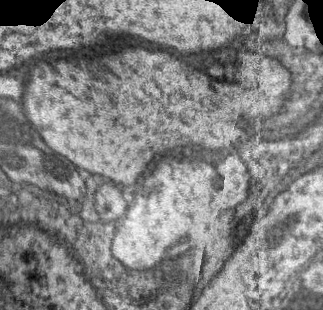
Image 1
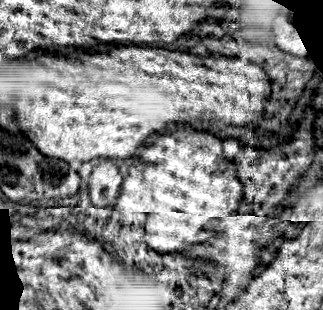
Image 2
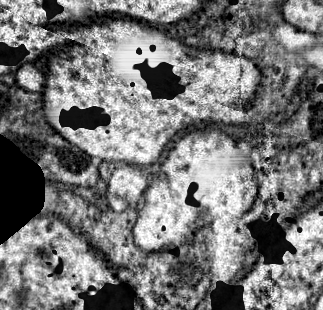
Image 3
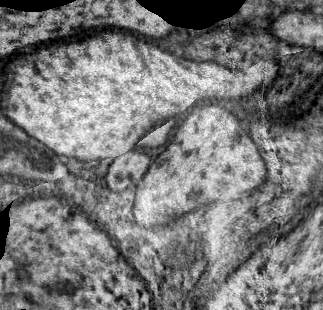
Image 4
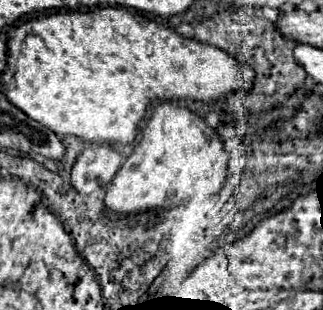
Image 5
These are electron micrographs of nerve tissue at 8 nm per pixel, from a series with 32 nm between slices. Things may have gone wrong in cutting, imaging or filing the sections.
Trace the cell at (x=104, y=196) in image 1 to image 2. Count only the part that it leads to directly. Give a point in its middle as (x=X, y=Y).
(x=105, y=184)

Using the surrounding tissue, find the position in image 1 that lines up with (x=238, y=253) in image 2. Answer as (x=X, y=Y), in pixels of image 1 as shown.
(x=216, y=235)

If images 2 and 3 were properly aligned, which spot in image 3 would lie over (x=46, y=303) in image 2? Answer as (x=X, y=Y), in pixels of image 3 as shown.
(x=29, y=302)

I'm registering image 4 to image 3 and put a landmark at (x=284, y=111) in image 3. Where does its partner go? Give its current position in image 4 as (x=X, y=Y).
(x=302, y=109)

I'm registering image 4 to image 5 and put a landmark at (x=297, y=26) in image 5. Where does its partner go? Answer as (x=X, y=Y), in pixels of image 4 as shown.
(x=286, y=26)

